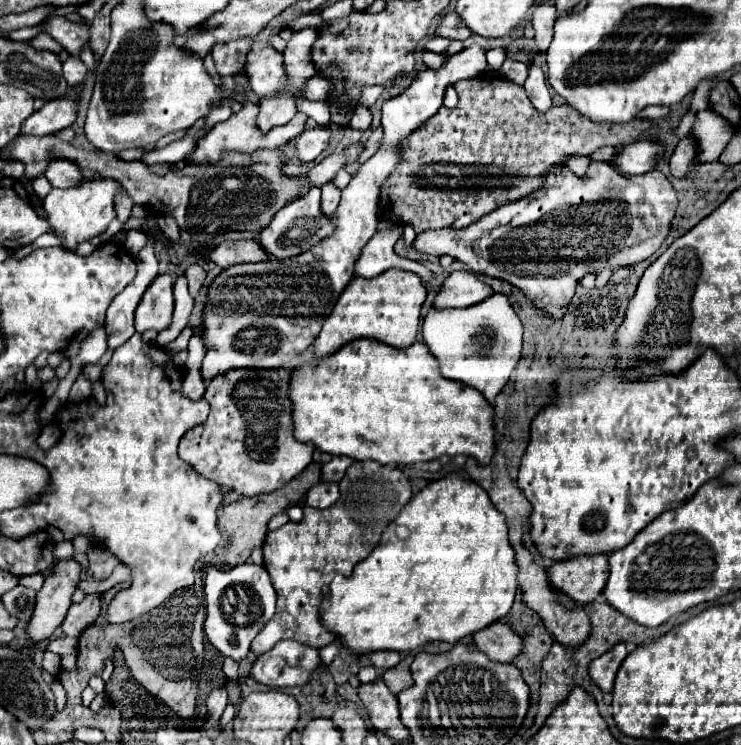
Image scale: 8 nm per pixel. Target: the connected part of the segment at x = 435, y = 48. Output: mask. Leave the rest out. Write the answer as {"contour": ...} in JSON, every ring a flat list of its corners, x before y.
{"contour":[[435,37,435,38,428,40,423,45,422,49,424,49,426,51,440,53,443,50,445,50,450,45,451,42,452,42,452,40,450,40,450,39,446,39,446,38,442,38,442,37]]}

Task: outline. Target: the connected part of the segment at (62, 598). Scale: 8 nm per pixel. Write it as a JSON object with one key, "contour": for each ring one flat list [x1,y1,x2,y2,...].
{"contour":[[70,559,60,561,54,567,54,575,44,581,44,587,36,595,36,607,32,619,26,625,26,637,30,643,40,643,50,639,56,627,62,625,68,607,72,605,72,593,76,591,76,583,80,579,82,567]]}

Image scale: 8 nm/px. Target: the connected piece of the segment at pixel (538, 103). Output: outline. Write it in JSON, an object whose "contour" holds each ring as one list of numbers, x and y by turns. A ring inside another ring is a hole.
{"contour":[[530,65,530,71,528,71,528,79,524,83,524,89,526,89,528,99,536,107,536,111,544,113,544,111,548,111,552,107,548,83,546,83,546,77,544,77,544,73,542,73,540,67]]}

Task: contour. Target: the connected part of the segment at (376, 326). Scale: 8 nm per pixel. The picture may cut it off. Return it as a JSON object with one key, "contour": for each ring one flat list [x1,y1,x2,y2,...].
{"contour":[[386,269,372,279,354,277,352,283,342,291,330,317,326,319,318,339,312,345,312,355,324,359,336,353,352,339,368,337,384,345,404,349,414,343,420,329,420,309,426,301,426,287,422,279,412,271]]}

